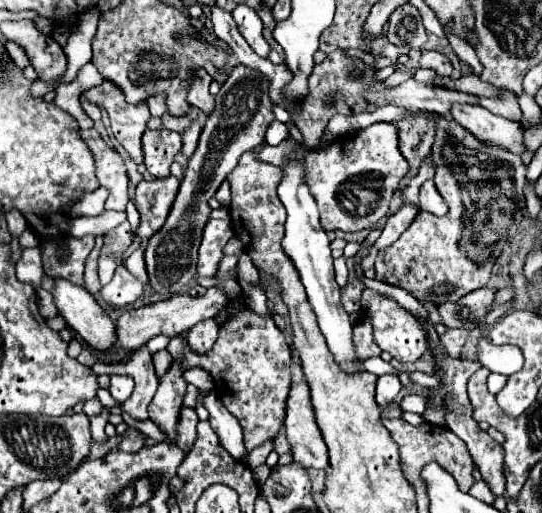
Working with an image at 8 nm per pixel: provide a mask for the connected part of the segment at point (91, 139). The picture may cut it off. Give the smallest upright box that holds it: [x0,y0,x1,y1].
[81,130,129,210]

